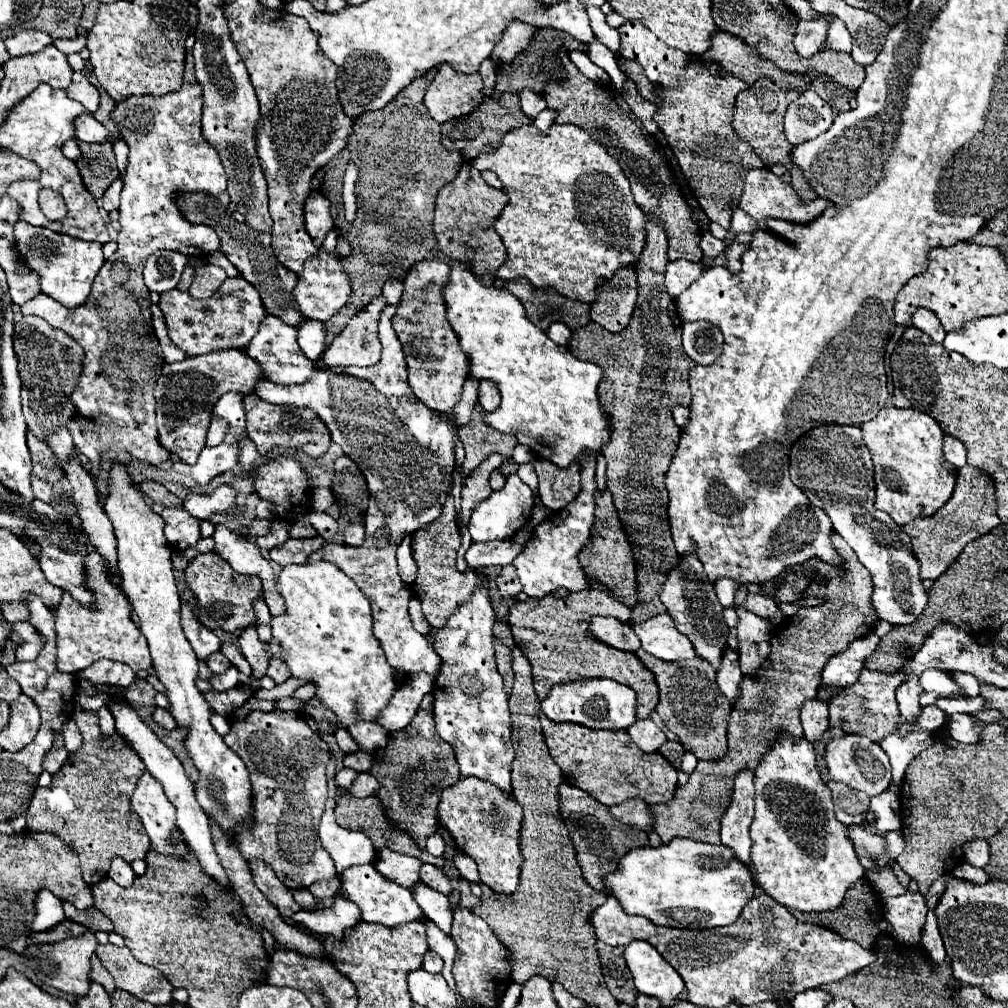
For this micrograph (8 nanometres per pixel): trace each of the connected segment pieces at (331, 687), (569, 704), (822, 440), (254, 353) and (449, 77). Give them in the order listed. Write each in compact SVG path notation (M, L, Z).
M334 562L314 564L288 564L278 576L278 588L286 602L286 612L272 618L272 638L280 642L284 650L284 662L290 668L292 678L300 678L316 686L316 698L324 708L332 710L342 726L356 722L376 722L384 706L388 706L398 684L394 668L388 666L384 650L372 634L372 606L364 598L362 590L348 578Z
M608 678L556 684L548 698L542 700L542 712L554 722L576 722L588 728L628 730L636 722L636 692L630 686Z
M826 424L820 428L812 428L810 432L802 434L790 448L790 478L792 482L808 496L808 500L822 508L830 520L834 530L850 544L850 548L856 552L858 560L864 564L864 568L872 574L874 582L874 594L872 604L878 612L880 620L886 620L894 626L898 624L914 624L920 612L924 610L928 596L922 588L920 576L918 576L918 562L912 556L910 550L910 538L902 534L900 526L882 510L874 508L874 478L872 478L872 460L870 452L862 442L862 430L860 426L848 426L848 424Z
M266 316L260 324L258 334L250 340L250 344L244 348L252 360L264 370L264 378L272 378L272 382L280 382L282 386L294 386L300 382L306 382L316 370L320 370L320 362L310 360L308 356L302 354L300 346L296 344L296 328L284 324L276 316Z
M448 64L438 66L436 78L432 80L432 84L426 90L426 108L436 122L446 122L446 120L464 116L464 114L472 112L482 100L484 100L484 94L482 94L480 72L478 74L460 74L458 70L452 70Z

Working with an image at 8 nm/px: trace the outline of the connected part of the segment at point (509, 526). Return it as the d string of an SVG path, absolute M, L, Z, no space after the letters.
M516 476L506 478L506 486L498 492L492 492L488 500L484 500L480 506L472 510L472 520L468 522L468 530L472 532L474 542L490 542L490 540L506 540L516 534L520 526L524 526L530 518L530 512L534 504L534 496L531 489Z

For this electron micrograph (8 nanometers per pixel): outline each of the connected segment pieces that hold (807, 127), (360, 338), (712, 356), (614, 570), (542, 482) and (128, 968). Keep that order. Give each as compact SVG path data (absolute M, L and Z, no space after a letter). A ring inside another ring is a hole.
M804 90L784 114L784 134L792 144L804 144L818 138L834 120L832 106L814 90Z
M376 296L364 310L360 310L340 336L326 348L322 362L326 366L372 366L380 360L378 316L386 306L384 298Z
M704 320L684 324L682 346L696 364L710 366L722 354L722 332Z
M596 490L596 512L594 512L594 524L592 524L592 538L588 546L578 554L580 566L584 568L588 578L596 578L604 582L612 592L622 596L626 600L626 606L634 606L638 600L638 584L636 584L636 566L634 566L634 554L632 546L628 542L628 534L622 528L622 522L616 514L616 506L612 500L610 490Z
M535 458L534 470L538 474L538 494L546 508L562 510L568 502L572 502L580 492L580 472L582 466L576 460L570 468L560 468L554 462Z
M98 946L96 954L106 966L106 970L112 974L116 988L126 990L154 1006L172 1002L174 986L164 978L164 974L160 974L160 970L136 962L136 958L126 946Z

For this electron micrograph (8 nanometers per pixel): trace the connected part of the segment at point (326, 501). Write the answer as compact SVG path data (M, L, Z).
M312 488L310 490L310 510L314 512L324 512L332 502L332 492L330 488Z

